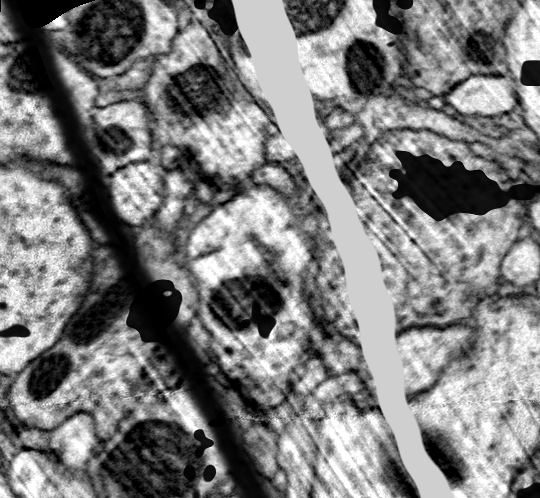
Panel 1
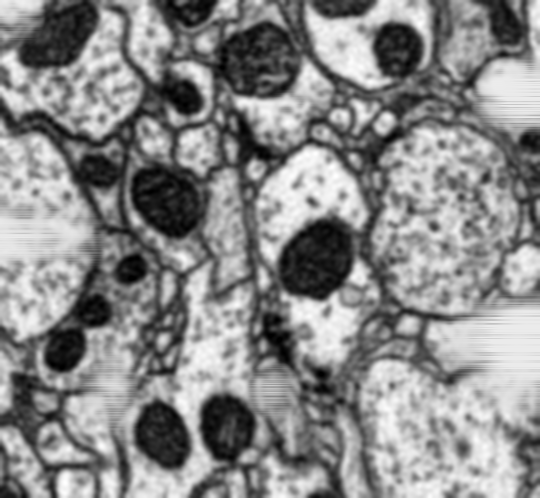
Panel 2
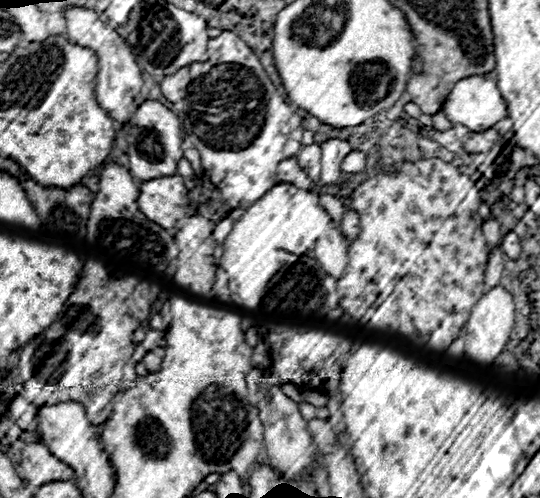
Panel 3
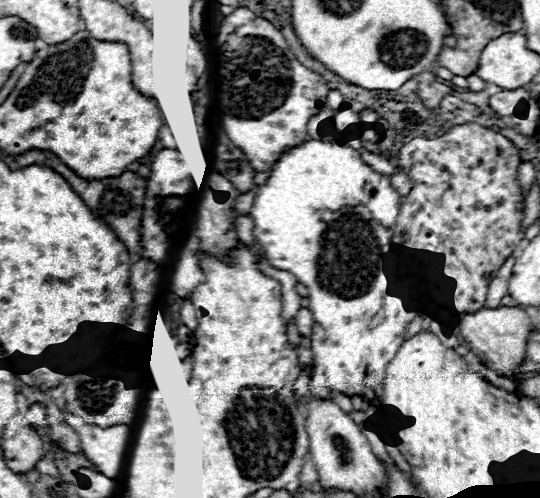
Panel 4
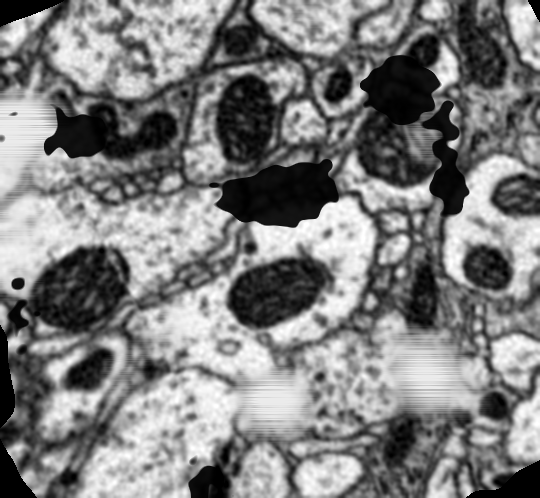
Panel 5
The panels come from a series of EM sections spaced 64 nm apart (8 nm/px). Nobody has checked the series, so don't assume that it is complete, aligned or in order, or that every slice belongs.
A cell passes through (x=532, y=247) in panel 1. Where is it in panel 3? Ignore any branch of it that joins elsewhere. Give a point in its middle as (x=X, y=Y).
(x=487, y=334)

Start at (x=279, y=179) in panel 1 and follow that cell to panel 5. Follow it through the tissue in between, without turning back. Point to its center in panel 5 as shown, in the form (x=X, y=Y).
(x=391, y=223)

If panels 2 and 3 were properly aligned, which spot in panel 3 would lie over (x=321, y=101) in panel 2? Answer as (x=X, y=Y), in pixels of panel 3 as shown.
(x=289, y=143)

